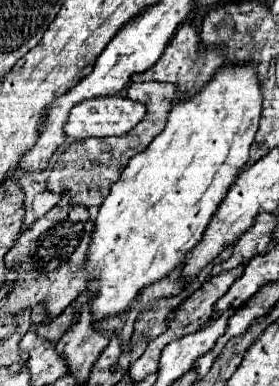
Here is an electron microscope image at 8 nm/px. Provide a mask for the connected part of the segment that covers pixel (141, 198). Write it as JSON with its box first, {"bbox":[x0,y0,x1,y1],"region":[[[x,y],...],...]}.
{"bbox":[85,64,261,320],"region":[[[247,64],[225,66],[215,72],[211,82],[205,84],[195,96],[175,104],[167,116],[167,124],[161,134],[139,154],[135,154],[121,178],[111,186],[111,192],[103,200],[91,232],[91,244],[87,248],[85,272],[89,278],[89,290],[93,298],[91,318],[103,320],[109,316],[123,316],[141,290],[159,282],[169,272],[185,262],[187,252],[201,240],[209,220],[219,208],[219,202],[227,194],[227,188],[235,182],[235,176],[243,170],[249,158],[249,146],[257,132],[261,116],[261,90],[253,68]]]}

